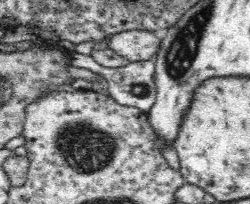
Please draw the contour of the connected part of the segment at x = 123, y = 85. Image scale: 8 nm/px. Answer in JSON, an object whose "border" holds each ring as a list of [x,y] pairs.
{"border":[[[70,51],[70,65],[99,73],[108,83],[109,96],[120,105],[149,112],[155,103],[156,88],[152,81],[155,63],[131,62],[117,68],[100,66],[91,56]]]}

